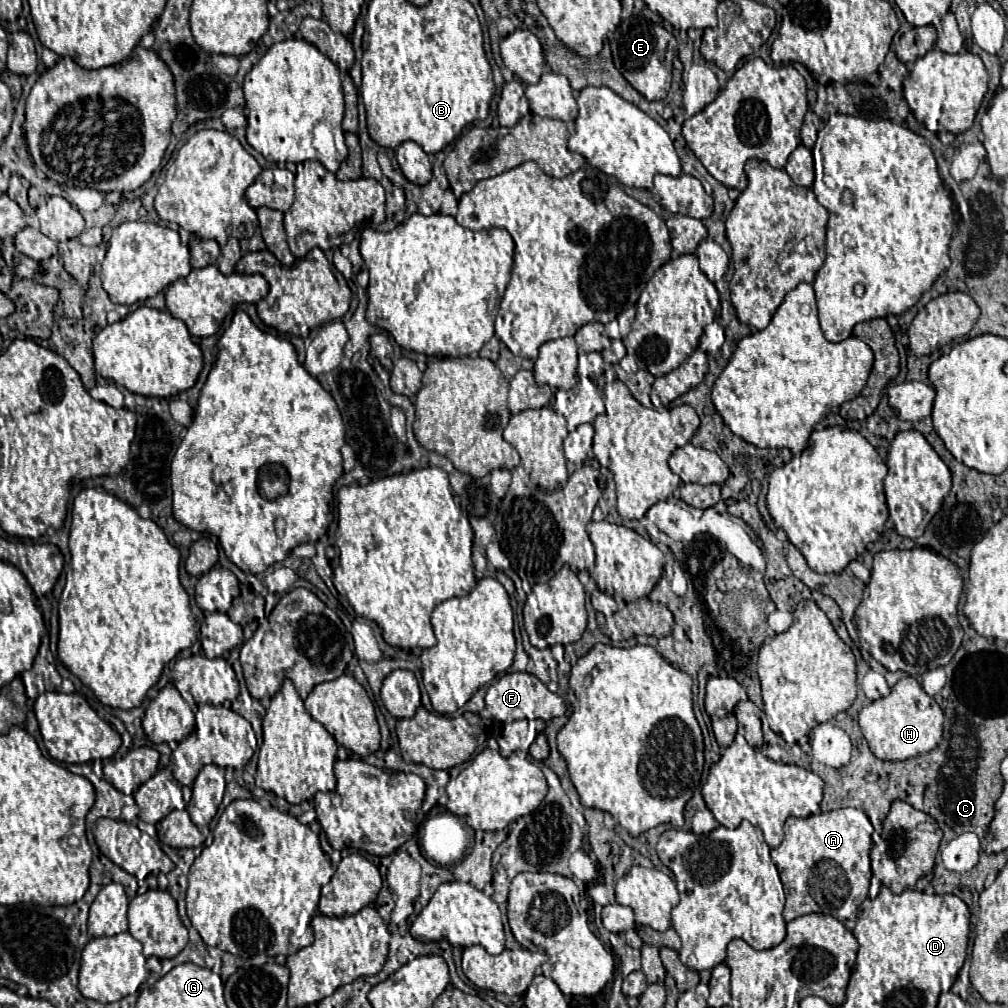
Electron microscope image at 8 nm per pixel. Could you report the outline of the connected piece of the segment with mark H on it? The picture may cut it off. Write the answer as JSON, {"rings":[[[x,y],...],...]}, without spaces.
{"rings":[[[907,675],[899,679],[895,687],[891,687],[887,697],[873,701],[859,711],[859,727],[877,759],[905,761],[939,745],[943,733],[943,711],[935,699],[923,691],[917,679]]]}

